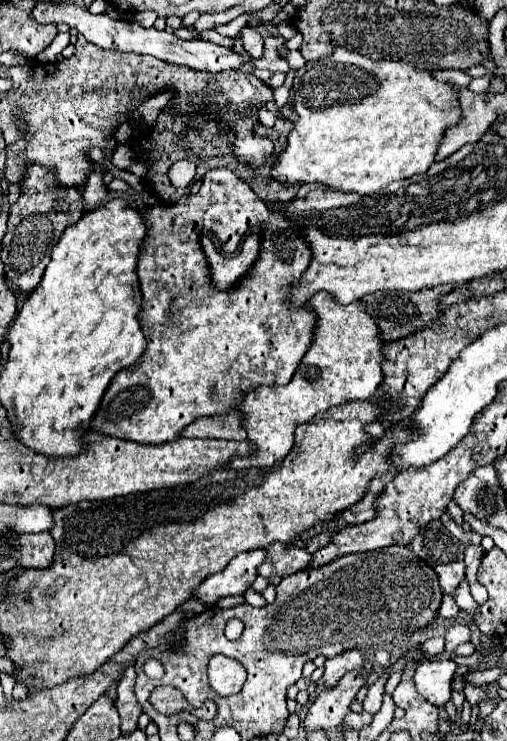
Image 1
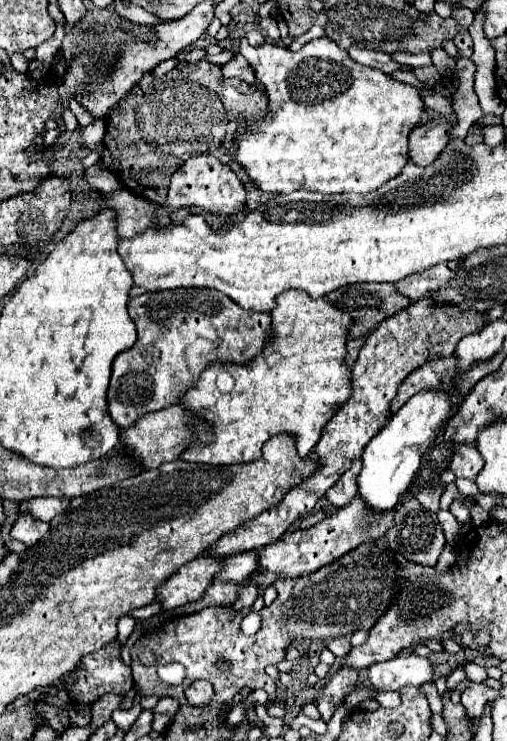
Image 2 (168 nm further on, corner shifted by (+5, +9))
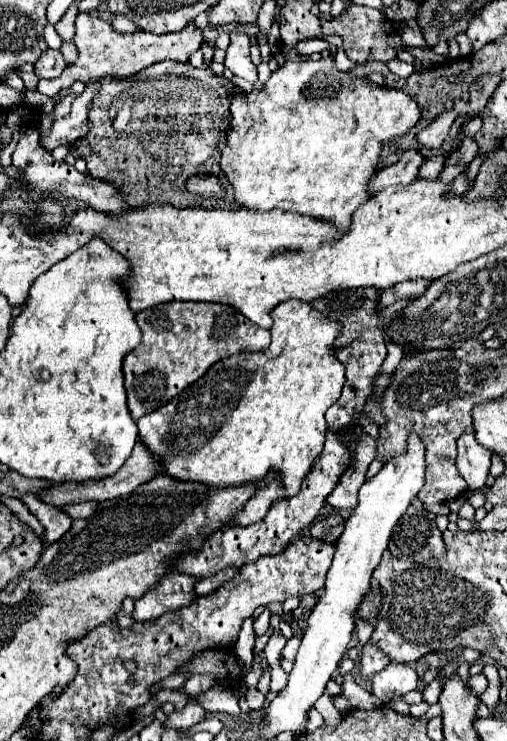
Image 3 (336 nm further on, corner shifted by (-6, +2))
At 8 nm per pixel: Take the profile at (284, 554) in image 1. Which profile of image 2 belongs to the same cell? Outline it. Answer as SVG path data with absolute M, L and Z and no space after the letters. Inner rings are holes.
M257 551L229 555L223 559L221 571L213 577L215 581L245 581L257 567Z

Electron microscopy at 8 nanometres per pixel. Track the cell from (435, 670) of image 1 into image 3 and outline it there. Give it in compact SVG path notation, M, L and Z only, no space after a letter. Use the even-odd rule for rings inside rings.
M388 664L372 678L372 692L378 698L382 698L382 702L388 702L394 696L416 690L418 682L420 676L416 674L414 668L406 664Z

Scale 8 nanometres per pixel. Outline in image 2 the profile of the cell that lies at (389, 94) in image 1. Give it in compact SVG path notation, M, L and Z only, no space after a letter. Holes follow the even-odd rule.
M329 37L313 39L299 51L289 51L275 43L251 47L247 39L241 39L239 53L253 67L255 79L265 89L269 103L267 117L259 127L235 131L235 161L247 171L249 181L263 193L293 193L305 189L325 195L367 195L385 181L397 177L409 161L407 139L423 113L423 101L413 85L393 81L379 69L359 65Z

